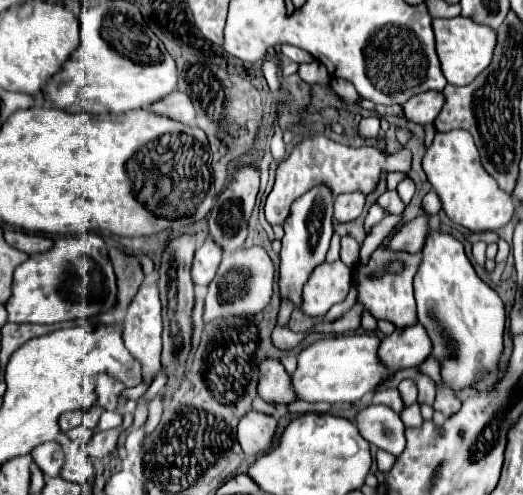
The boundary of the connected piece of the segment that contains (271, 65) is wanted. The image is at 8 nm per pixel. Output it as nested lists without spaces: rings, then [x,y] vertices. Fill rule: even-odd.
[[[266,58],[262,62],[262,72],[264,72],[264,78],[268,82],[268,88],[272,92],[276,92],[280,88],[280,80],[278,80],[278,64],[272,60],[272,58]]]

